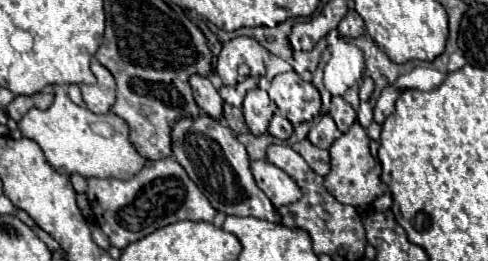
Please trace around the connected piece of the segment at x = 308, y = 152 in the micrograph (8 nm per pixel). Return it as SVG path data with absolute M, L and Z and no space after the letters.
M302 140L296 144L298 154L312 166L312 170L320 176L326 176L330 172L330 154L328 150L316 148L310 144L310 140Z

